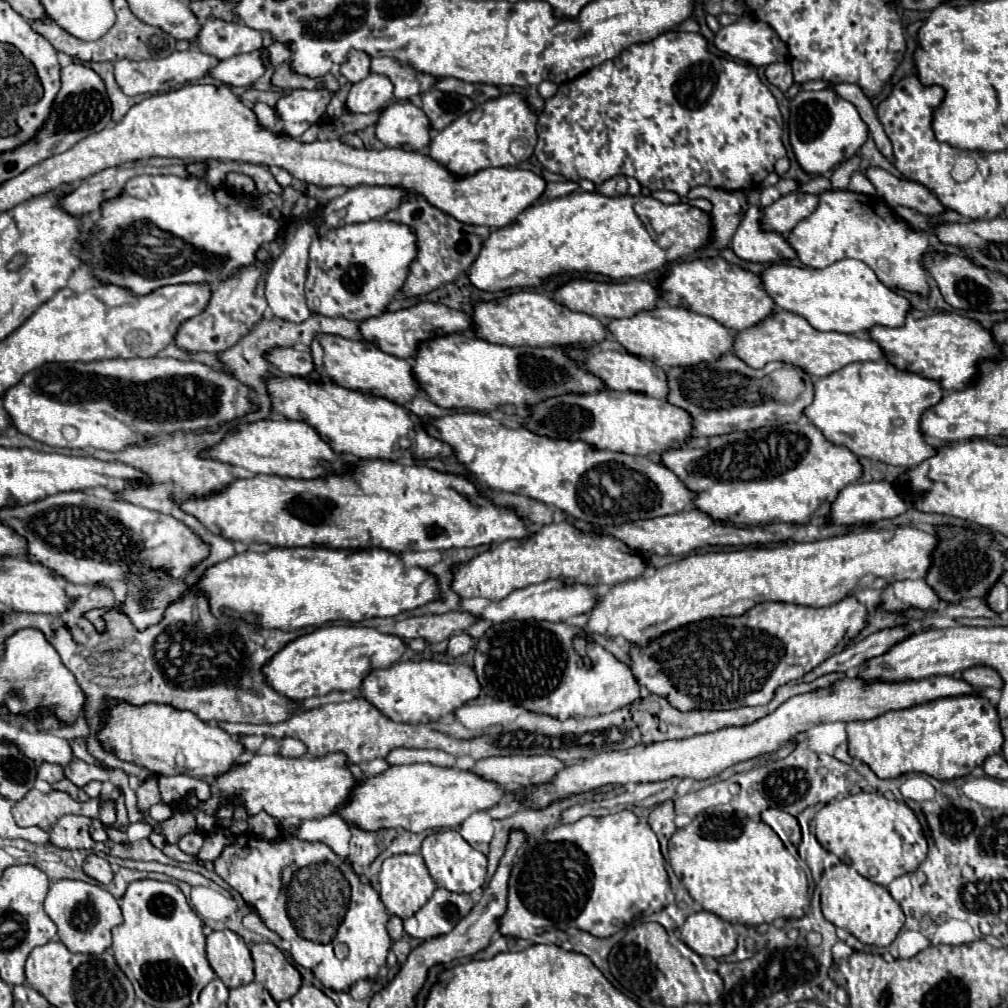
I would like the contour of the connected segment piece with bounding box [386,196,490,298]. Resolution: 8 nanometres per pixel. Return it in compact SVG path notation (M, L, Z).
M420 196L406 198L404 202L400 202L398 208L394 208L386 214L386 220L410 226L418 238L416 240L418 256L410 264L408 278L402 286L402 294L406 298L422 296L444 284L454 282L460 274L464 274L470 268L472 260L480 252L480 244L490 236L490 228L460 224L458 220L452 220L452 216L440 212L438 208L432 208L426 200L420 200Z

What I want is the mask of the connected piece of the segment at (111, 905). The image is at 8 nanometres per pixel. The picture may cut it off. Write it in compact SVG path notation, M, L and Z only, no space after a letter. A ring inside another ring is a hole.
M58 880L50 884L44 900L44 910L58 926L58 936L70 952L100 954L112 944L110 930L122 922L118 900L102 886L80 882L80 880Z

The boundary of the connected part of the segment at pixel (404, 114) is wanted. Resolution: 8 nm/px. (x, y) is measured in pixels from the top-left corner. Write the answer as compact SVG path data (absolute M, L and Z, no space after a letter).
M392 102L378 116L376 138L384 146L424 150L430 142L430 124L424 112L412 102Z

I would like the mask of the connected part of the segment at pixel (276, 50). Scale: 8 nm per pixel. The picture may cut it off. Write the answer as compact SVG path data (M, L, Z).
M274 42L266 52L270 54L272 64L282 64L282 62L286 62L286 60L288 60L288 56L290 56L290 52L288 52L282 44L276 44L276 42Z

